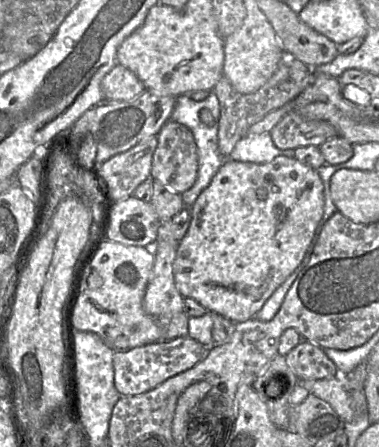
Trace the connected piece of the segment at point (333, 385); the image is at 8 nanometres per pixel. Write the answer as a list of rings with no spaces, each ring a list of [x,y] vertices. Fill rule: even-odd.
[[[335,377],[317,380],[301,379],[299,385],[306,388],[311,394],[315,394],[328,402],[344,422],[353,420],[354,410],[351,397],[339,379]]]

